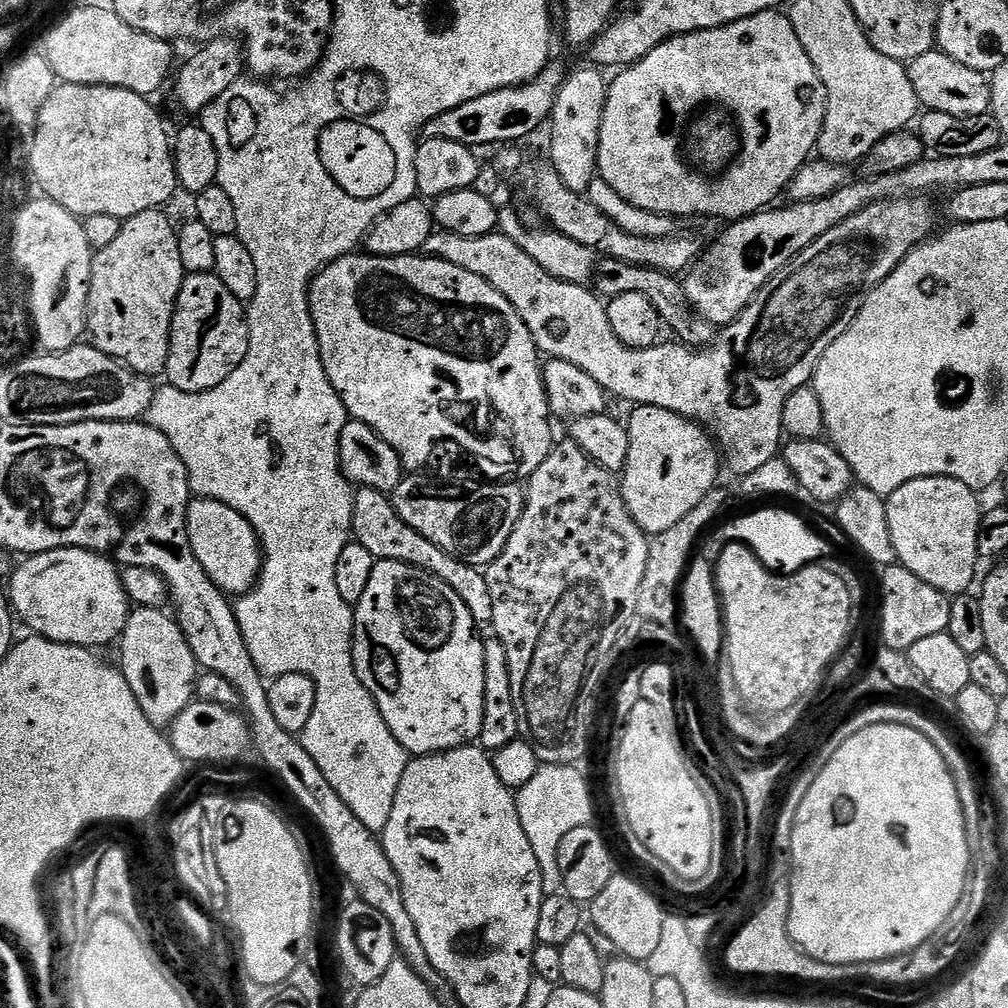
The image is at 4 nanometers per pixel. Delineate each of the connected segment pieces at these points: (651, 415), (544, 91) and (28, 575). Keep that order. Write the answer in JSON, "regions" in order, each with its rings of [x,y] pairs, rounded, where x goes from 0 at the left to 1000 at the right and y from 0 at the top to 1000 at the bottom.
{"regions":[[[[636,401],[626,406],[621,424],[625,446],[621,450],[621,462],[617,469],[619,497],[633,522],[642,528],[644,533],[665,526],[665,522],[673,522],[704,485],[711,483],[710,471],[716,468],[716,452],[705,432],[688,417],[669,411],[665,407],[657,407],[653,403]]],[[[556,60],[545,61],[543,66],[536,71],[531,79],[522,83],[508,84],[504,87],[495,87],[477,97],[466,98],[458,104],[429,117],[421,123],[417,133],[420,138],[442,137],[443,140],[457,141],[469,149],[476,145],[500,145],[515,142],[516,138],[532,130],[539,122],[545,120],[550,105],[550,97],[557,87],[558,81],[563,72]]],[[[59,544],[58,546],[50,546],[49,548],[37,548],[21,556],[24,557],[17,562],[16,568],[14,568],[15,563],[11,568],[11,571],[13,570],[12,580],[7,580],[6,586],[13,608],[18,612],[19,618],[21,615],[28,622],[27,626],[29,628],[44,631],[46,634],[53,635],[59,639],[72,639],[78,643],[89,643],[92,645],[100,645],[99,643],[105,642],[106,639],[114,640],[119,632],[123,630],[123,622],[127,616],[129,606],[129,596],[123,584],[123,572],[114,556],[105,552],[98,552],[96,548],[90,548],[84,544]]]]}

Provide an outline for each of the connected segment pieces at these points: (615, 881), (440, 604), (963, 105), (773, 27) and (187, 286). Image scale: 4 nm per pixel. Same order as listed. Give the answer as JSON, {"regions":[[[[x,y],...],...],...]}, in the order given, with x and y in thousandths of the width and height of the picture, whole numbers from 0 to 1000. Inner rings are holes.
{"regions":[[[[618,867],[608,869],[601,883],[597,883],[597,887],[587,893],[585,904],[585,914],[609,935],[616,949],[641,954],[647,949],[649,942],[653,942],[653,935],[657,935],[657,919],[661,915],[659,901],[633,874]]],[[[390,556],[373,557],[371,569],[367,569],[367,578],[359,588],[359,593],[351,601],[349,652],[355,673],[359,681],[363,681],[363,685],[367,685],[367,688],[373,694],[379,712],[383,712],[383,720],[387,720],[387,728],[391,728],[398,743],[410,751],[430,750],[433,746],[445,746],[475,735],[480,707],[480,635],[472,627],[475,627],[474,621],[466,605],[462,605],[462,597],[458,597],[458,593],[454,593],[454,589],[450,589],[450,585],[446,585],[446,581],[435,574],[432,569]]],[[[926,50],[907,58],[900,64],[907,93],[911,93],[914,104],[922,111],[942,113],[946,117],[966,117],[981,114],[984,106],[984,81],[977,72],[962,69],[954,62],[946,62],[942,54]]],[[[763,10],[756,14],[748,14],[744,18],[736,18],[727,24],[721,24],[715,28],[705,28],[699,32],[681,32],[677,36],[668,36],[659,44],[654,44],[641,58],[637,58],[632,63],[624,63],[618,68],[619,71],[603,85],[603,100],[601,109],[597,117],[597,133],[595,134],[595,144],[593,145],[593,168],[594,178],[600,179],[621,200],[625,200],[630,206],[652,210],[658,214],[676,216],[675,214],[707,214],[710,218],[725,220],[735,218],[741,214],[746,214],[750,210],[756,210],[767,201],[770,193],[777,191],[782,186],[782,180],[792,173],[792,169],[797,163],[801,163],[807,152],[810,151],[810,142],[813,136],[813,130],[817,124],[817,86],[815,77],[812,77],[812,69],[808,69],[808,62],[804,62],[804,54],[796,50],[796,42],[792,42],[792,34],[788,34],[788,26],[782,21],[781,15],[774,10]],[[701,101],[718,102],[720,111],[730,113],[729,121],[734,121],[734,135],[732,141],[736,141],[734,151],[726,151],[729,159],[723,159],[722,163],[714,156],[705,157],[698,167],[690,166],[690,161],[687,157],[678,155],[678,148],[675,142],[674,130],[671,120],[678,118],[682,111],[687,110],[690,103],[700,103]]],[[[192,270],[184,273],[179,291],[175,297],[175,311],[171,313],[171,330],[169,331],[169,351],[167,352],[167,364],[165,366],[166,380],[170,384],[181,387],[182,389],[203,389],[212,383],[216,383],[220,379],[224,379],[224,375],[228,375],[228,371],[232,371],[232,367],[242,358],[246,350],[246,315],[244,313],[243,303],[236,297],[232,296],[232,292],[228,292],[228,288],[224,288],[219,278],[214,275],[213,270]]]]}

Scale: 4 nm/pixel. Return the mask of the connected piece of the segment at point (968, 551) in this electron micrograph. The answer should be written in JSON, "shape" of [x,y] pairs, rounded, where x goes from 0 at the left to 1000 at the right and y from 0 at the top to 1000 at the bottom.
{"shape":[[[920,472],[891,482],[879,494],[883,538],[887,538],[889,555],[903,569],[911,569],[915,577],[923,577],[927,585],[935,585],[945,593],[959,588],[968,571],[970,561],[970,522],[974,503],[968,497],[969,489],[954,478],[938,472]]]}

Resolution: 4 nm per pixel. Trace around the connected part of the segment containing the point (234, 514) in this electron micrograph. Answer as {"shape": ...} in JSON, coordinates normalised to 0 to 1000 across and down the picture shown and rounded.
{"shape":[[[188,495],[185,506],[185,526],[188,534],[188,546],[192,546],[192,554],[196,554],[196,558],[199,560],[200,565],[204,565],[208,577],[212,577],[212,581],[216,581],[219,587],[227,592],[237,593],[254,580],[260,563],[258,536],[254,533],[254,528],[248,522],[248,518],[244,514],[240,514],[240,510],[236,510],[236,506],[215,496]]]}

